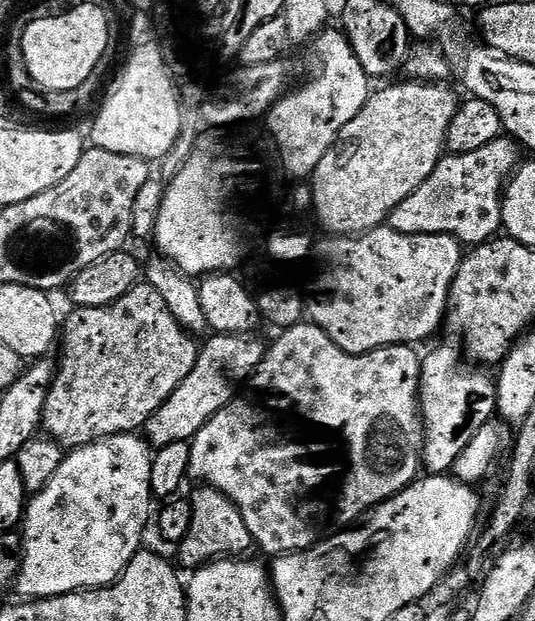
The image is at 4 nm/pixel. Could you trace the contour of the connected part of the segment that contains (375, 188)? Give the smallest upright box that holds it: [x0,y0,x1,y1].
[310,80,461,237]

